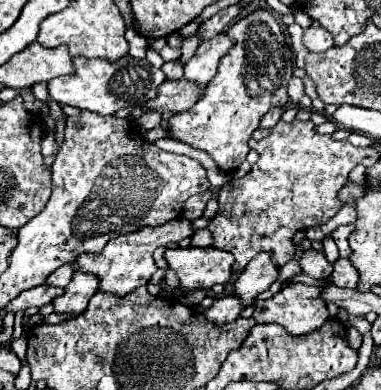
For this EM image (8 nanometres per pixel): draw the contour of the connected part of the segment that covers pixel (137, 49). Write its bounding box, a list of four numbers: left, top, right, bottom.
[125,28,149,58]

